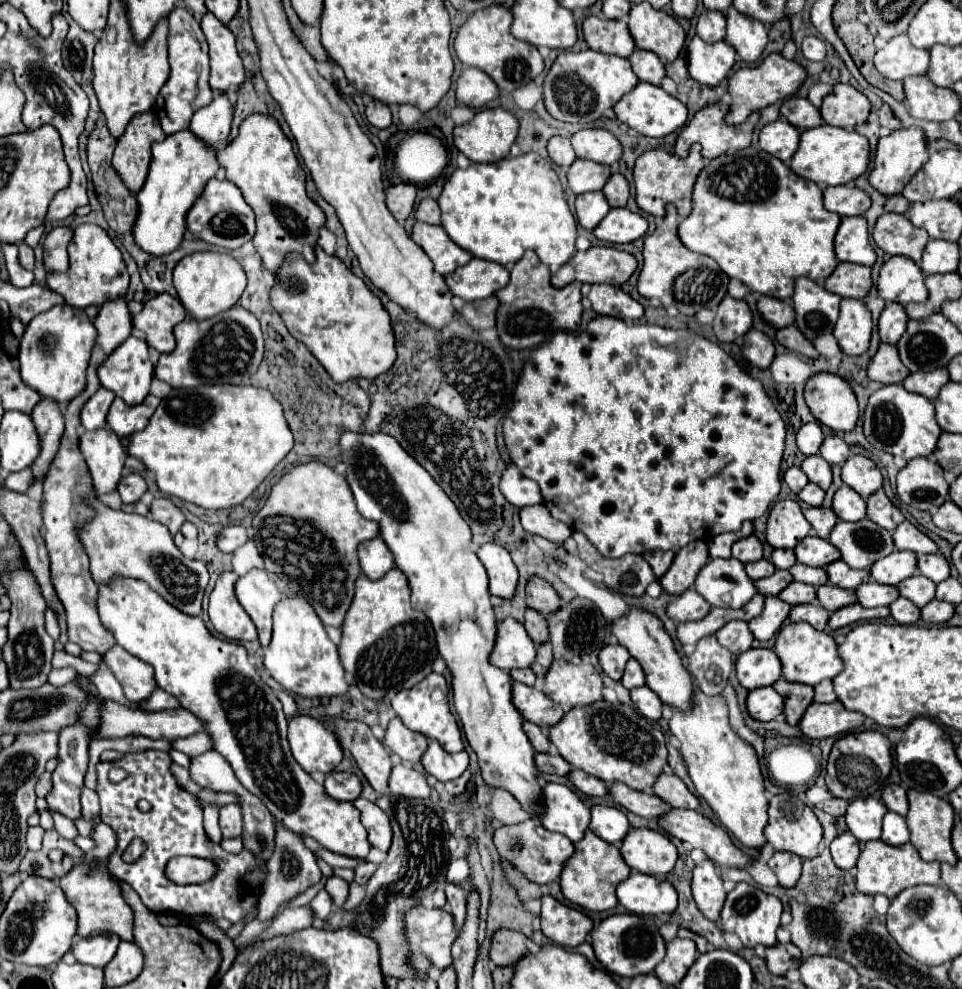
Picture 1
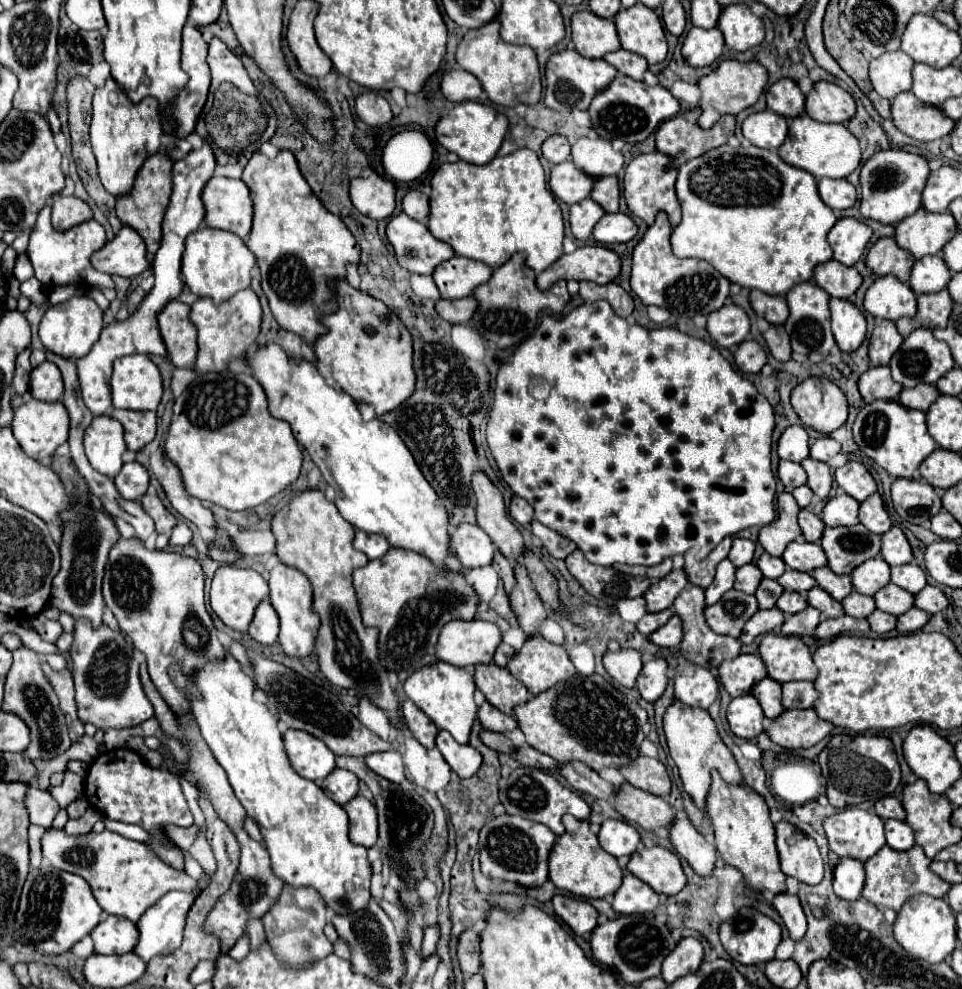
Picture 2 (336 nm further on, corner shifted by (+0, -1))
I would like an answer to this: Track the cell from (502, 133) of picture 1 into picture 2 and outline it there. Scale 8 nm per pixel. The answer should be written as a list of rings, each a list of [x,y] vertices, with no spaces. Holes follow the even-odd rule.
[[[461,102],[453,106],[449,114],[437,122],[435,138],[443,148],[455,152],[465,162],[487,164],[491,162],[491,158],[497,156],[497,150],[507,134],[507,128],[509,128],[507,118],[501,112],[497,112],[493,106],[485,106],[479,102]]]

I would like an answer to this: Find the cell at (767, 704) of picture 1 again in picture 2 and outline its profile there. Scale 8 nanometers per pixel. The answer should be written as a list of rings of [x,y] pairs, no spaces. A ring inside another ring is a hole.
[[[739,696],[733,698],[727,706],[727,722],[735,736],[739,738],[755,738],[763,732],[763,712],[759,708],[759,702],[751,696]]]

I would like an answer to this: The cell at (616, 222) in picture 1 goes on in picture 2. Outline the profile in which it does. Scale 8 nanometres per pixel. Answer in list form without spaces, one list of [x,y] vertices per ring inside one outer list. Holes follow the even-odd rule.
[[[623,212],[605,214],[593,228],[593,236],[597,242],[615,244],[615,242],[629,242],[637,234],[637,224]]]

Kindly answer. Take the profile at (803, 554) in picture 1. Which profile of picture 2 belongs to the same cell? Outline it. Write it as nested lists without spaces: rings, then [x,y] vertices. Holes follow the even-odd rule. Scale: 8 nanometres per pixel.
[[[795,540],[791,542],[785,552],[783,552],[783,562],[799,572],[813,572],[819,566],[827,566],[827,558],[825,552],[819,544],[811,544],[811,542],[801,542]]]

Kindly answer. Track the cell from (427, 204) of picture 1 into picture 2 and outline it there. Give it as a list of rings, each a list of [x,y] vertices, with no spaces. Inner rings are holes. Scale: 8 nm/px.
[[[409,190],[401,200],[401,208],[407,216],[425,222],[429,216],[429,198],[419,190]]]

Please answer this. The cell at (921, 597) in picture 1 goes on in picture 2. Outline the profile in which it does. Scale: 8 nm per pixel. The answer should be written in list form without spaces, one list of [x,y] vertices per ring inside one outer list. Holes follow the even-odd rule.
[[[887,584],[873,598],[875,598],[875,604],[879,610],[893,614],[893,616],[903,614],[913,606],[913,594],[909,594],[907,590],[899,588],[895,584]]]

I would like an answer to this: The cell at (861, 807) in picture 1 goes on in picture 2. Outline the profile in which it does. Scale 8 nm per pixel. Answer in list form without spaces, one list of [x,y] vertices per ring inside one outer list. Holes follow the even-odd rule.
[[[849,806],[843,812],[825,818],[823,830],[829,848],[839,858],[855,858],[865,862],[885,846],[883,820],[873,808],[861,810],[857,806]]]

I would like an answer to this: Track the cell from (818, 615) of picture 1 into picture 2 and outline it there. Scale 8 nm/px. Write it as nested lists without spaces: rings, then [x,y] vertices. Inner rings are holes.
[[[805,608],[799,614],[791,614],[783,622],[783,634],[787,636],[811,636],[821,622],[821,612],[815,608]]]

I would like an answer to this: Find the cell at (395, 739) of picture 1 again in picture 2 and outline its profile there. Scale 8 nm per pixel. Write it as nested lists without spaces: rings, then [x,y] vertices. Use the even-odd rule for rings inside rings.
[[[411,700],[403,702],[403,716],[407,720],[407,726],[411,730],[411,734],[427,748],[435,746],[435,738],[437,738],[437,726],[425,716],[423,710],[419,710],[415,704],[411,704]]]

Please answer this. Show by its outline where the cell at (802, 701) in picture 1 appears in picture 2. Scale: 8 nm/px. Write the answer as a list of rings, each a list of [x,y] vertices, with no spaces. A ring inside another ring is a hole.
[[[763,678],[761,682],[759,682],[759,686],[755,684],[753,688],[751,688],[751,694],[755,696],[755,698],[759,698],[757,702],[761,704],[761,708],[763,708],[763,714],[767,716],[767,718],[777,718],[781,712],[783,712],[783,706],[781,706],[781,684],[777,684],[775,680],[771,680],[771,678]]]

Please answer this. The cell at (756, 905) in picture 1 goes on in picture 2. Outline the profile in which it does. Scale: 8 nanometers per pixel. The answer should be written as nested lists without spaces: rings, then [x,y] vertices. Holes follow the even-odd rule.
[[[741,908],[731,920],[721,924],[719,936],[733,960],[751,966],[775,958],[775,948],[781,942],[781,926],[755,908]]]

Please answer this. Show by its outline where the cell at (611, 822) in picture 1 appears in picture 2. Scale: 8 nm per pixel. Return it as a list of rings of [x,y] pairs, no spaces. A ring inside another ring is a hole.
[[[605,820],[599,830],[599,844],[615,858],[631,856],[639,846],[639,832],[623,820]]]

